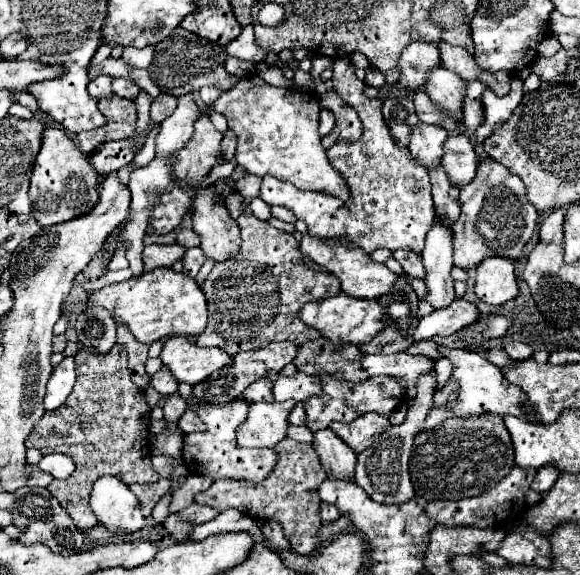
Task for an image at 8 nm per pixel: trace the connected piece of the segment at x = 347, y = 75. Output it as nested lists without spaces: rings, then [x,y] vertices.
[[[346,59],[334,61],[332,83],[340,99],[356,109],[364,125],[362,137],[358,141],[336,141],[328,149],[328,161],[344,177],[350,189],[350,199],[342,201],[328,193],[302,191],[296,189],[292,183],[280,181],[276,177],[262,177],[260,197],[268,205],[280,205],[290,209],[298,219],[308,225],[308,233],[314,237],[332,239],[338,235],[346,235],[366,253],[372,253],[380,247],[386,247],[390,251],[410,249],[414,253],[420,253],[424,247],[426,231],[434,221],[434,203],[426,167],[416,161],[404,145],[394,141],[382,117],[382,99],[370,99],[364,95],[366,83],[352,73]]]

